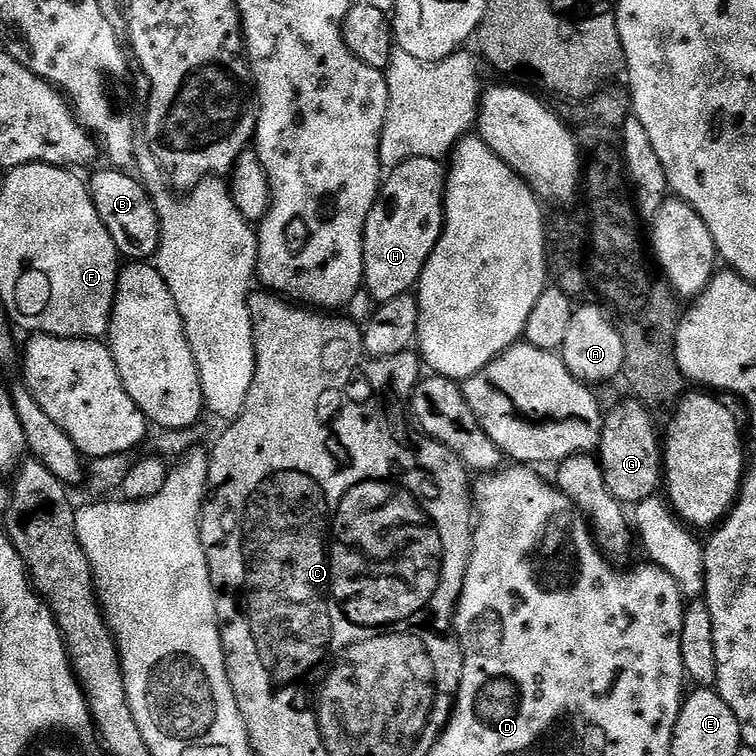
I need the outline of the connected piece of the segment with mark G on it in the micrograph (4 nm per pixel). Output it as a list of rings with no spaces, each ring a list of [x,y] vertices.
[[[629,400],[616,407],[609,415],[605,415],[600,433],[600,447],[598,459],[606,478],[607,489],[615,496],[616,500],[626,506],[640,504],[646,498],[657,493],[658,484],[662,482],[662,450],[660,440],[652,426],[653,419],[644,406],[636,400]]]

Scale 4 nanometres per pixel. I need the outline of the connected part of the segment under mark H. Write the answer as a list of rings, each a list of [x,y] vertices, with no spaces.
[[[405,157],[383,179],[380,195],[364,227],[364,288],[375,303],[407,295],[418,283],[444,228],[445,165],[438,160]]]

